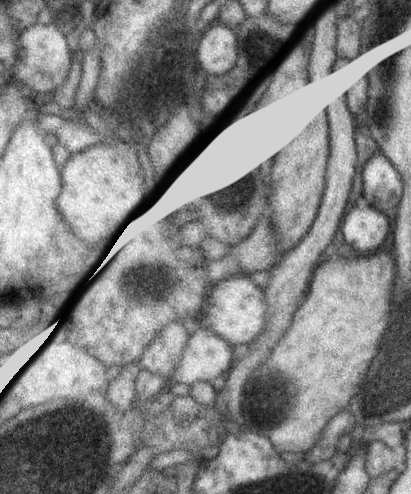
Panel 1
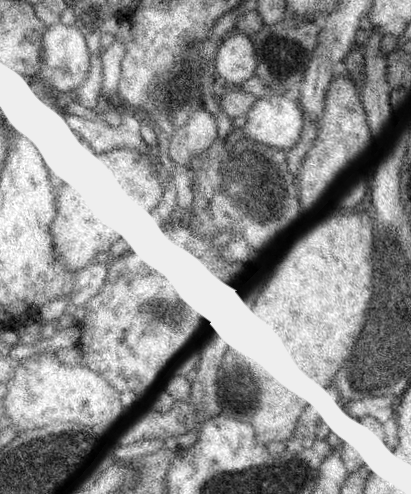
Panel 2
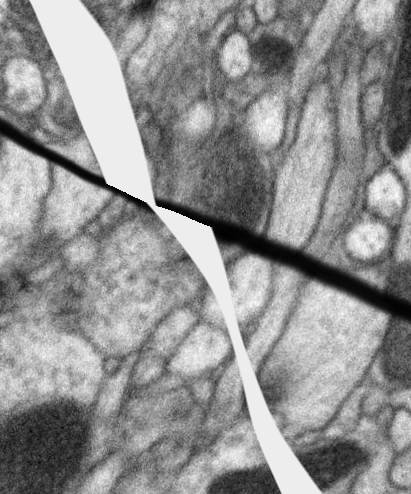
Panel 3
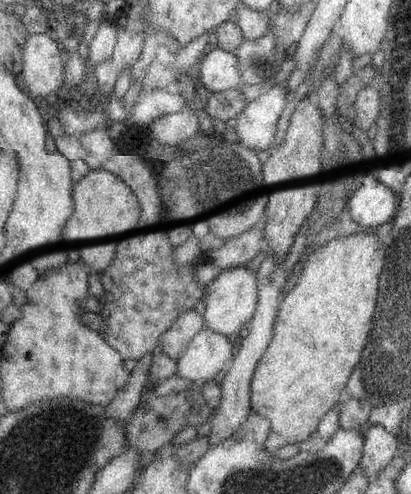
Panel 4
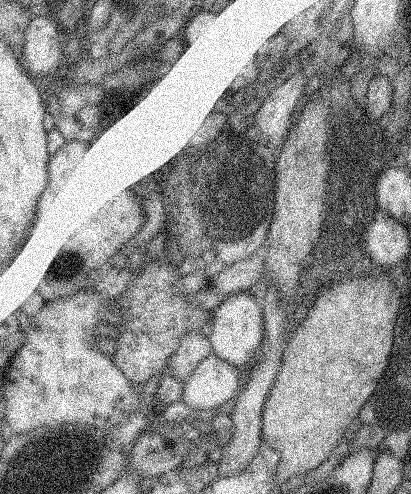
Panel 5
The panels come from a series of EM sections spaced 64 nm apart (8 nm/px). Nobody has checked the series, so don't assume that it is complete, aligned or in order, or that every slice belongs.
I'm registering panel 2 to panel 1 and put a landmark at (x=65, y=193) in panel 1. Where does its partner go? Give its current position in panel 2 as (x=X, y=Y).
(x=60, y=217)

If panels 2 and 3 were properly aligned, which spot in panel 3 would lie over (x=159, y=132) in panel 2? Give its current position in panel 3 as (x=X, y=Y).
(x=154, y=126)

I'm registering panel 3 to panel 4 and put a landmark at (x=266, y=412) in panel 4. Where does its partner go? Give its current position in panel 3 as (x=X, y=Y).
(x=276, y=406)

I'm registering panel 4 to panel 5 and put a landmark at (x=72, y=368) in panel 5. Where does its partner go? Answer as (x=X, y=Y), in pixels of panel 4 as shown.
(x=66, y=345)

